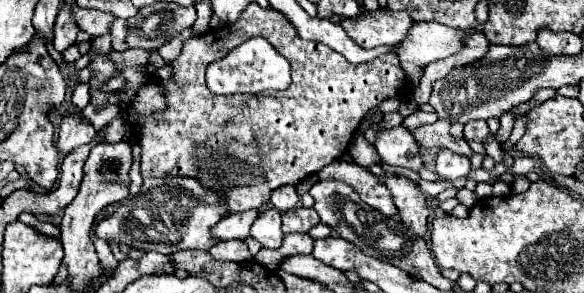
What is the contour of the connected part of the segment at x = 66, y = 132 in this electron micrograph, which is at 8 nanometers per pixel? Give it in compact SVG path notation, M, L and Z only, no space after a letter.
M66 115L60 125L60 135L58 135L56 147L64 155L68 155L72 149L90 143L94 135L96 135L96 131L86 119L82 119L78 115Z

